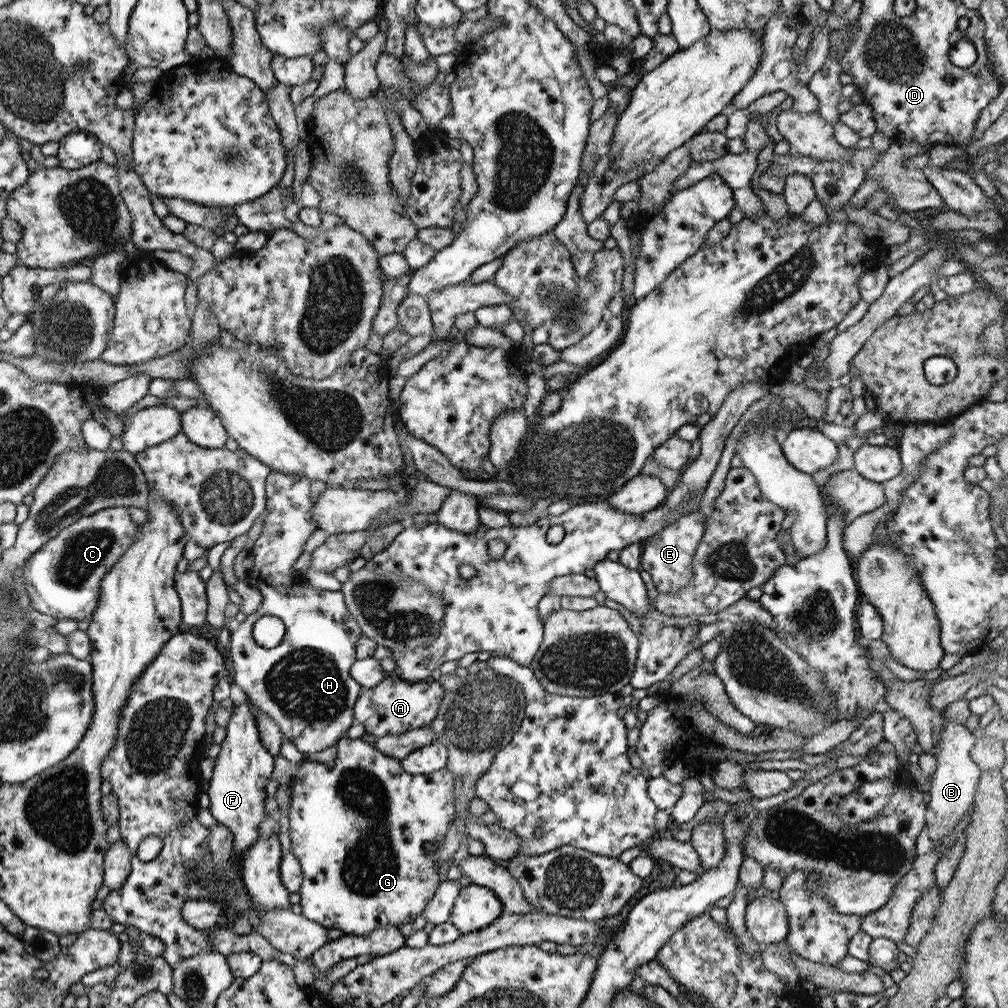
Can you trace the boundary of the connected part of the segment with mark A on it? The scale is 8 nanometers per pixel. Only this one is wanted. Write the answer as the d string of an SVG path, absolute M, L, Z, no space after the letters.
M387 675L376 686L362 688L352 709L352 718L357 720L365 733L375 737L401 735L409 730L429 728L442 705L442 687L431 679L428 681L402 681Z

